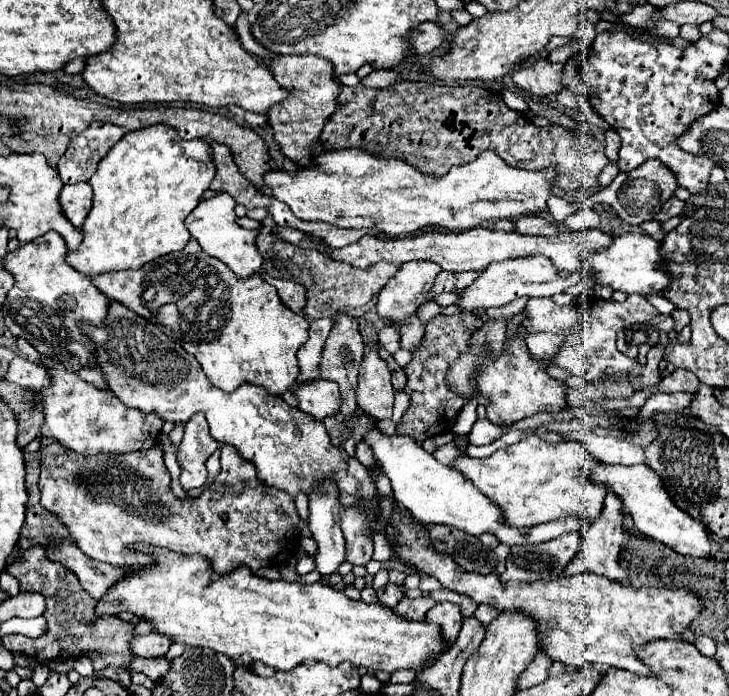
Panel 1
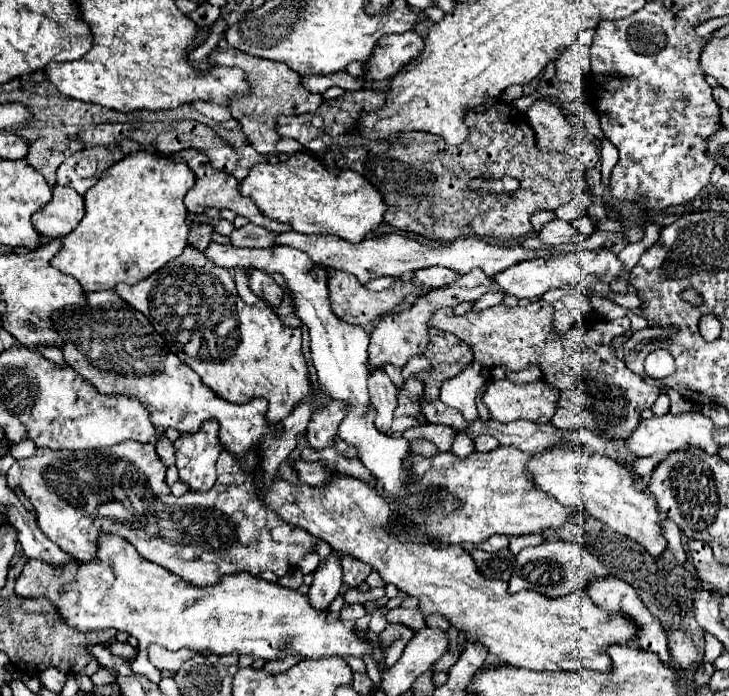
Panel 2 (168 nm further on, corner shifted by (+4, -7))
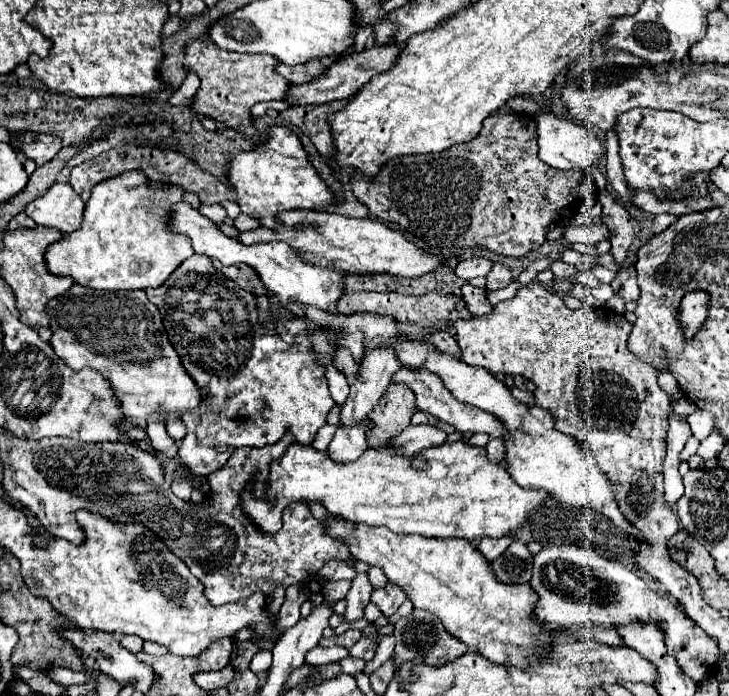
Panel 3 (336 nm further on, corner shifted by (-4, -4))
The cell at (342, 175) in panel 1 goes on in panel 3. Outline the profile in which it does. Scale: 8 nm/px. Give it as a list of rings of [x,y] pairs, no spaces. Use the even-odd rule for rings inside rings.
[[[271,125],[267,141],[257,143],[251,151],[237,153],[227,163],[227,185],[235,189],[241,213],[259,221],[261,227],[279,227],[275,215],[285,209],[315,209],[329,207],[333,195],[321,181],[317,171],[307,159],[307,151],[291,129],[283,125]]]

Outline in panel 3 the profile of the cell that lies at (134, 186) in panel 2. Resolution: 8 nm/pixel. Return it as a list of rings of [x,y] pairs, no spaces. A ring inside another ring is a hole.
[[[129,171],[115,179],[99,183],[91,199],[85,203],[83,223],[77,231],[63,235],[45,251],[45,265],[51,275],[73,277],[75,283],[91,289],[125,291],[125,289],[149,289],[161,287],[171,271],[175,271],[187,257],[193,255],[191,239],[187,235],[175,235],[167,229],[167,213],[173,203],[183,197],[183,187],[169,185],[167,189],[151,189],[145,185],[145,175],[141,171]]]

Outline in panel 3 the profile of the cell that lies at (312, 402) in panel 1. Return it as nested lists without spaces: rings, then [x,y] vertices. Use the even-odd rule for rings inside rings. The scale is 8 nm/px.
[[[367,419],[353,427],[339,427],[327,449],[329,457],[337,463],[357,461],[363,455],[363,451],[369,449],[369,443],[367,443],[369,429],[371,429],[371,425]]]

